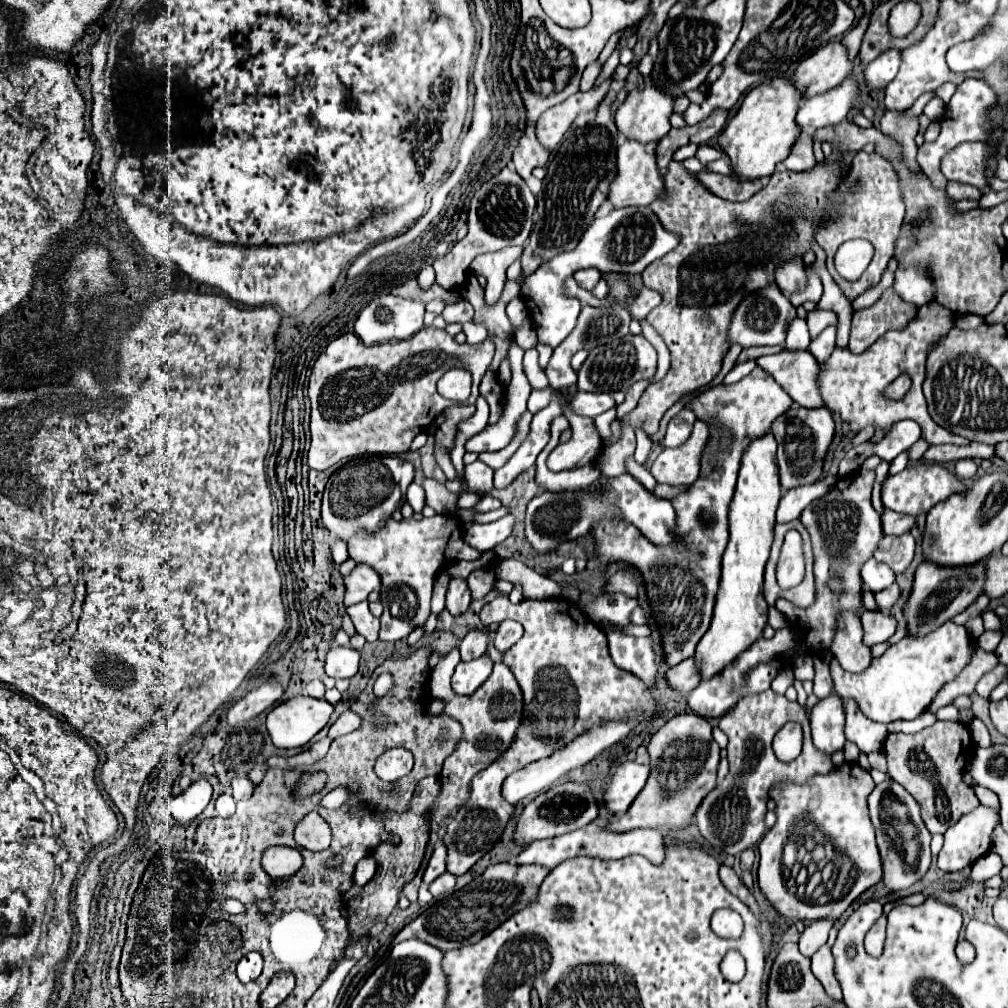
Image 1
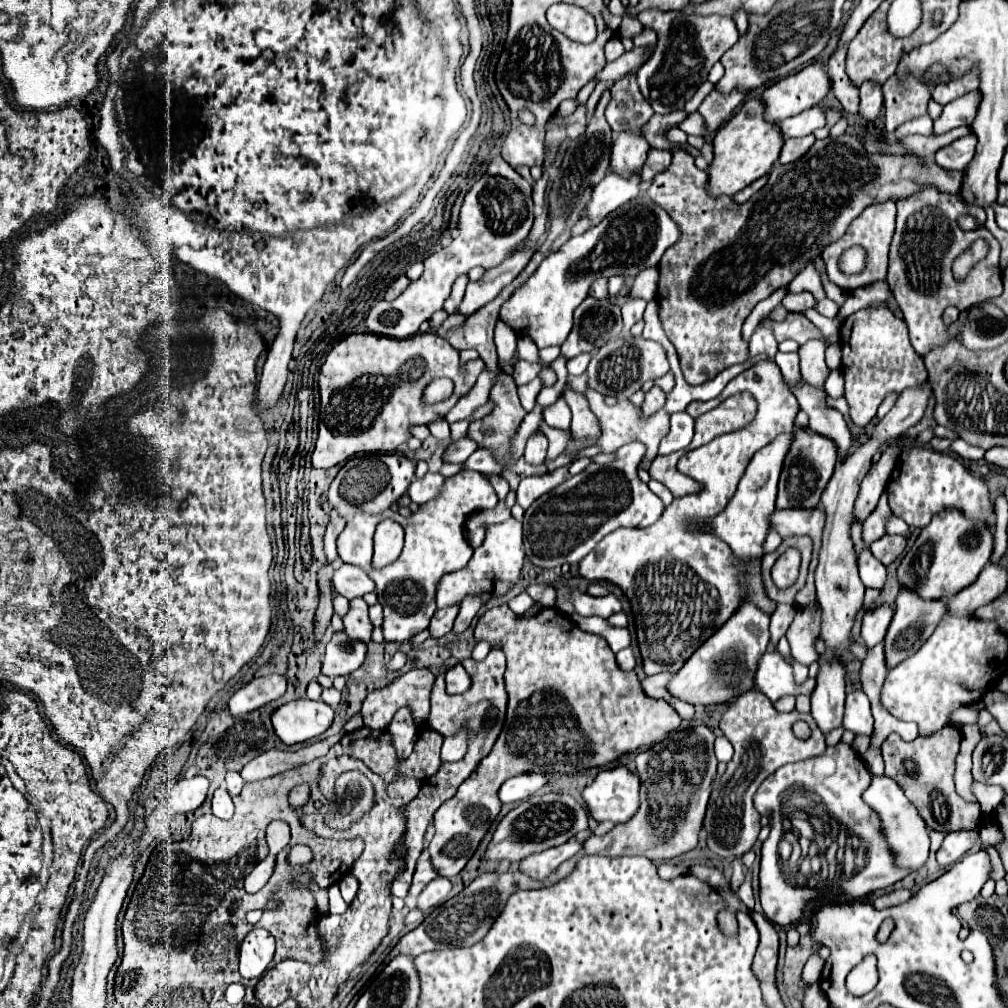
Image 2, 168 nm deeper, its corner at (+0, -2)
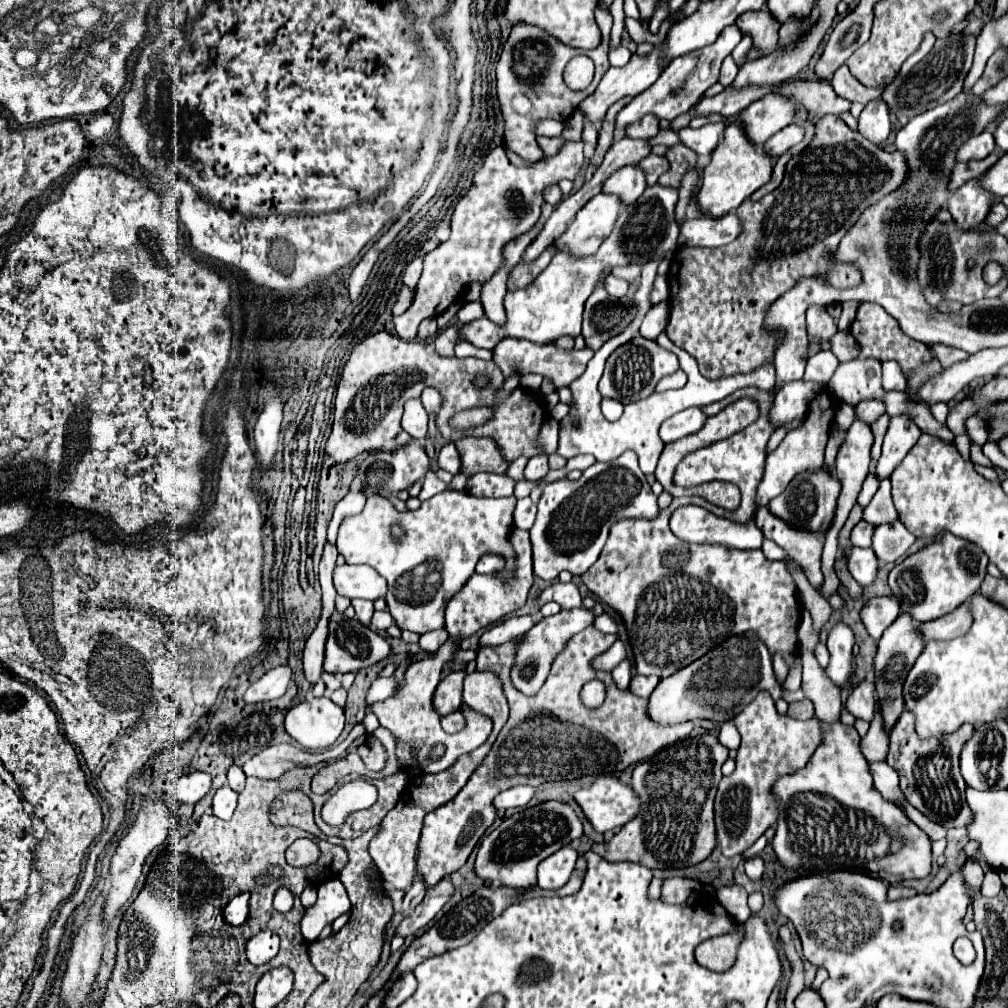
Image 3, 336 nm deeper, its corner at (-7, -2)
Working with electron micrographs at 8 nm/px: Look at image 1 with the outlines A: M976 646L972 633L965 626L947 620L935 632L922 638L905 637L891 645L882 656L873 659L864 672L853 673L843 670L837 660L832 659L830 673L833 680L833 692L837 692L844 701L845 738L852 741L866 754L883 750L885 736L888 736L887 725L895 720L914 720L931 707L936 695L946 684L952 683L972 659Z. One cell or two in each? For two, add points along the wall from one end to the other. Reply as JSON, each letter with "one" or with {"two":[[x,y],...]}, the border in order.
{"A":{"two":[[844,702],[852,698],[867,717],[886,725]]}}

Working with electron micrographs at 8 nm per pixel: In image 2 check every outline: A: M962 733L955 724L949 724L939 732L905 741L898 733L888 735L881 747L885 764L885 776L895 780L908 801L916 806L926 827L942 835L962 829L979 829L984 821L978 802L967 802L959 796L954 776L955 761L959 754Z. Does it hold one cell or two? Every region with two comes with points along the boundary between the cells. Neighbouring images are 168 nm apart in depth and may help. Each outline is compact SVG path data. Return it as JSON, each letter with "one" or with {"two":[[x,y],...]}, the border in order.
{"A":"one"}

